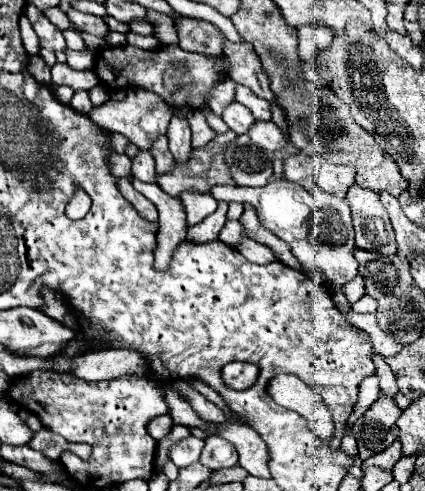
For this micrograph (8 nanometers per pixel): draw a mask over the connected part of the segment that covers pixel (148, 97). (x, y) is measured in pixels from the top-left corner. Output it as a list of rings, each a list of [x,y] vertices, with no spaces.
[[[130,88],[126,100],[122,100],[122,102],[108,100],[106,104],[92,108],[92,112],[90,112],[92,122],[96,122],[100,128],[104,128],[108,132],[124,134],[140,150],[150,150],[156,136],[166,134],[166,128],[168,128],[168,122],[170,122],[172,116],[174,116],[174,110],[172,110],[170,104],[166,104],[154,92],[148,92],[148,90],[142,90],[142,88]]]

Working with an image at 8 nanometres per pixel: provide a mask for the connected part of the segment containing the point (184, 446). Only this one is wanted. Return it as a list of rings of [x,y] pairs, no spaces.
[[[188,436],[180,442],[174,442],[170,446],[170,460],[182,468],[182,466],[188,466],[188,464],[194,464],[198,462],[200,458],[200,452],[202,452],[202,446],[204,446],[204,440],[196,438],[196,436]]]

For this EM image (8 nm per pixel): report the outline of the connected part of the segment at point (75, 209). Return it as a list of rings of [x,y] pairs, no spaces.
[[[78,188],[78,192],[72,194],[72,198],[70,198],[68,206],[66,206],[66,216],[70,220],[80,220],[80,218],[84,218],[88,214],[88,210],[90,210],[90,198],[88,198],[88,194],[84,190]]]

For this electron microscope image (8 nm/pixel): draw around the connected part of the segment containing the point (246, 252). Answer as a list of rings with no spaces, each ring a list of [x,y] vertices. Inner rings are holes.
[[[244,238],[242,242],[238,242],[236,250],[250,262],[254,264],[266,264],[266,262],[272,262],[276,256],[272,254],[272,250],[268,250],[264,244],[258,244],[250,238]]]

